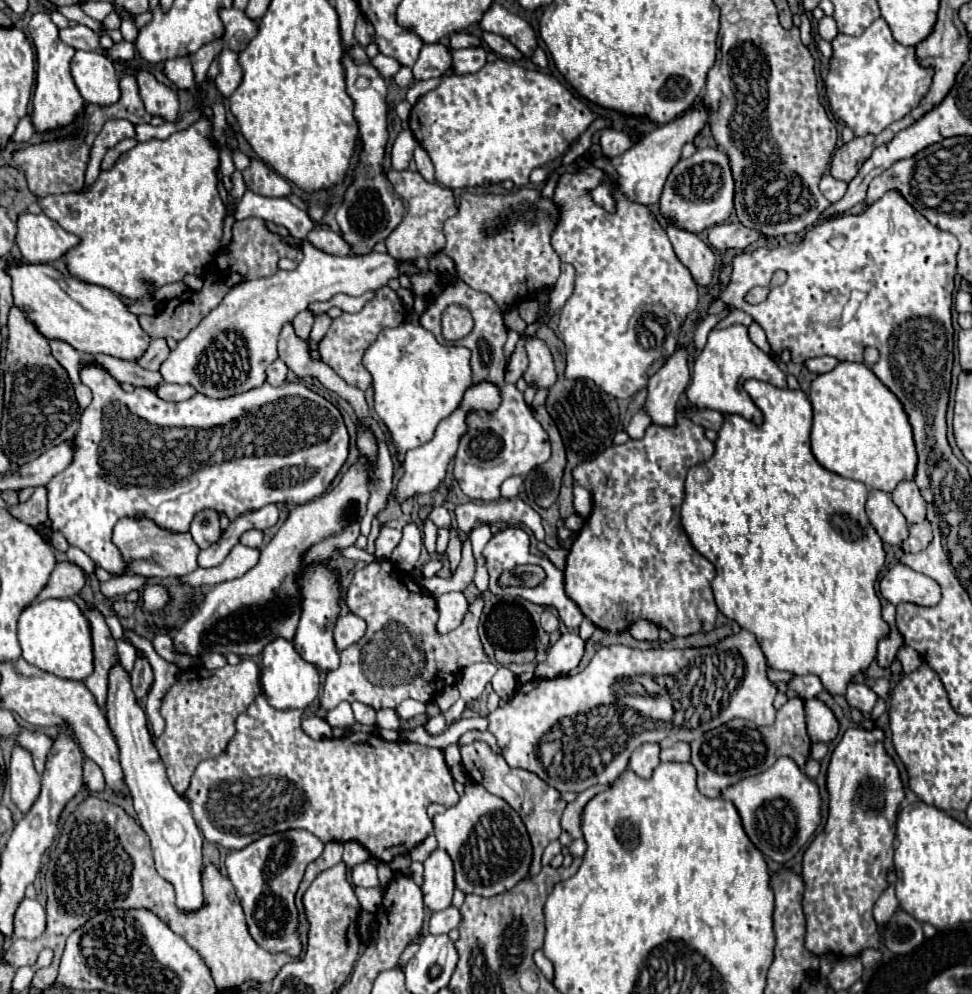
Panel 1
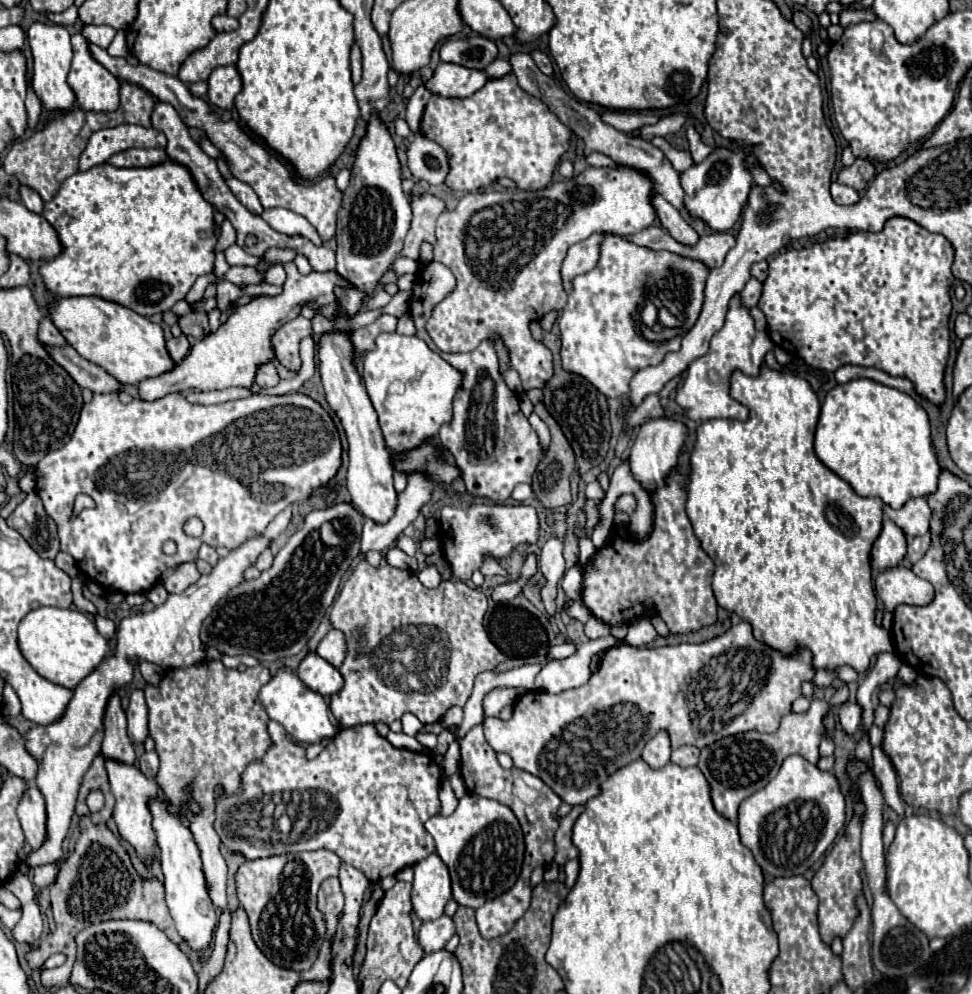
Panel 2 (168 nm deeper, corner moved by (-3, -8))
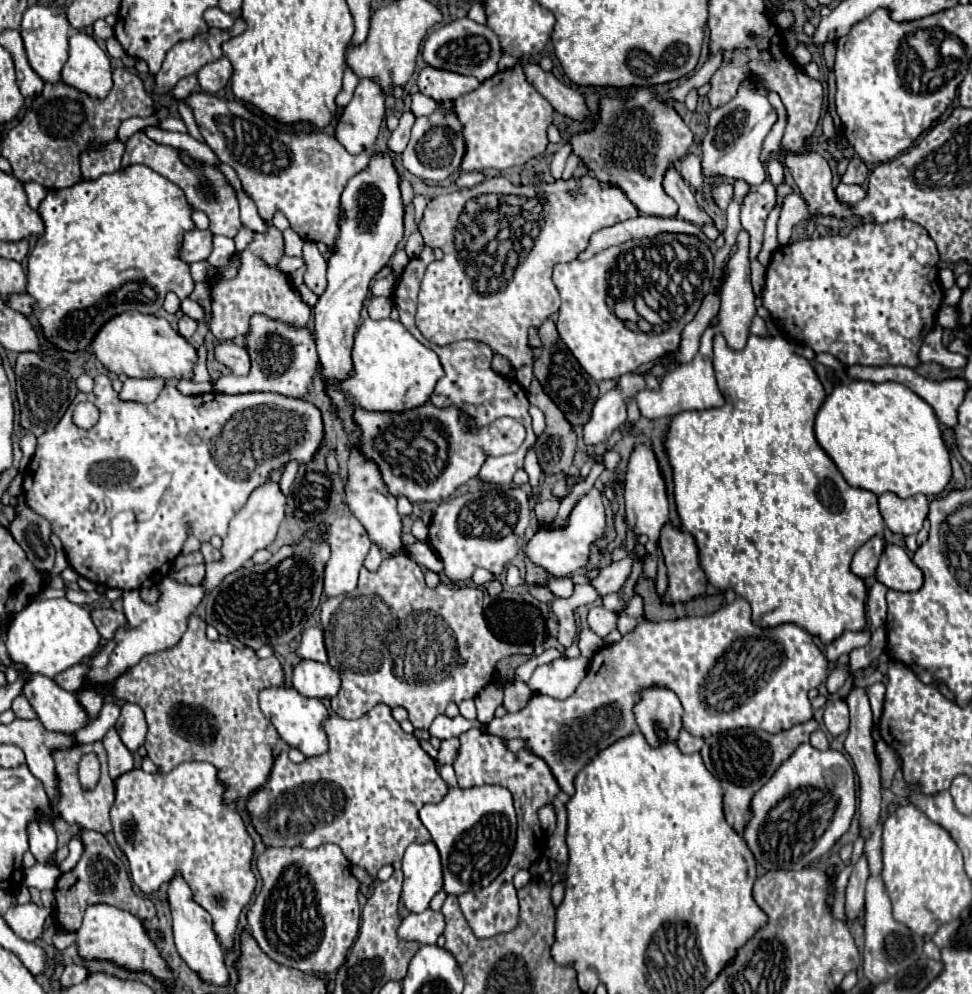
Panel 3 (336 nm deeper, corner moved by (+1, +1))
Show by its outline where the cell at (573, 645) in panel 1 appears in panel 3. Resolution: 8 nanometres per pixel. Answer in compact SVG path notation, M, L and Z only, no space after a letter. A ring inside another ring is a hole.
M583 656L559 658L549 664L537 666L527 684L535 694L547 694L563 700L575 692L577 684L587 674L587 668L589 660Z

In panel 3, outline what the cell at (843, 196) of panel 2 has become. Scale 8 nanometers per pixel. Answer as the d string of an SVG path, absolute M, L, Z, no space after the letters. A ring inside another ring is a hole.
M843 182L835 188L835 192L837 192L839 200L849 202L849 204L855 204L855 202L859 202L865 196L865 190L861 186L857 186L857 184L843 184Z

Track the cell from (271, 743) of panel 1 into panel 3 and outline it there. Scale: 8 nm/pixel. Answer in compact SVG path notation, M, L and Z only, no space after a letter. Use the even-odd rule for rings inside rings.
M385 704L375 706L355 720L331 716L327 720L327 738L329 750L317 758L305 758L301 764L291 762L287 752L281 750L275 756L265 786L261 786L247 800L245 808L265 846L317 848L321 844L333 842L341 846L345 858L349 858L351 864L361 866L369 874L377 876L381 866L401 860L409 844L423 844L431 840L431 834L419 820L419 810L425 804L441 802L449 788L441 780L435 760L419 746L413 734L407 734L399 728L399 722L395 722L391 716L391 708Z

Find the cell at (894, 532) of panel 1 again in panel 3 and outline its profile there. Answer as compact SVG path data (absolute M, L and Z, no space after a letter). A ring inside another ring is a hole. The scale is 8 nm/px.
M879 534L879 536L873 536L869 538L869 542L865 542L853 556L853 562L851 562L851 570L861 576L861 578L867 578L867 576L873 576L875 574L875 568L879 564L879 558L885 550L887 542L885 538Z

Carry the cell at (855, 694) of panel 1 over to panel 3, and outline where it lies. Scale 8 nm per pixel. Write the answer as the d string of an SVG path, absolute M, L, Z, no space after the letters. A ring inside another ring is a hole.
M835 698L831 700L827 706L825 706L825 726L827 730L833 734L833 736L839 736L843 732L849 730L849 708L847 708L847 702L841 700L841 698Z

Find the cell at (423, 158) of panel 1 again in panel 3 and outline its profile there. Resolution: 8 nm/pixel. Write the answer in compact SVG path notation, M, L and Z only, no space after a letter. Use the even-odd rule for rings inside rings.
M443 102L437 106L437 110L431 116L423 116L415 120L409 146L403 150L403 166L421 180L441 182L459 168L463 152L465 146L461 138L461 122L451 114L451 102Z

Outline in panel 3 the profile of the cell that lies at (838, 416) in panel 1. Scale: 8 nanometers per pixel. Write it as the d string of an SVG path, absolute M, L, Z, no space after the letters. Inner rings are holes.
M853 380L849 384L837 386L823 402L815 418L815 438L819 446L835 462L843 478L853 488L863 488L873 494L893 492L899 498L909 498L915 494L937 496L951 478L949 452L943 444L941 430L933 408L911 392L907 386L897 382L863 382Z

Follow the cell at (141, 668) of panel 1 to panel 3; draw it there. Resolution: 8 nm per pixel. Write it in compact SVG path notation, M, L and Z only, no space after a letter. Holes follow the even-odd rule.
M123 702L121 704L121 716L115 724L123 744L135 752L143 740L145 740L145 734L147 734L147 722L145 722L145 714L141 710L141 706L137 704L131 704L131 702Z

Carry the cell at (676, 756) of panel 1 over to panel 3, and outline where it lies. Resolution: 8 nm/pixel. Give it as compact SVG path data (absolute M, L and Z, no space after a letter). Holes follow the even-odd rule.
M681 730L679 738L677 738L677 748L679 748L683 754L699 752L699 750L703 748L703 738L695 738L695 736L691 736L687 730Z

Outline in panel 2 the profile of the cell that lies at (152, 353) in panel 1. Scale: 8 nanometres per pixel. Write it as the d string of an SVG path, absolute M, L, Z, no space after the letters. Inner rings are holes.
M179 335L179 337L173 337L173 339L169 339L167 341L167 351L169 351L169 355L173 355L173 361L183 361L185 357L187 357L187 353L189 353L189 339L187 339L187 335Z

